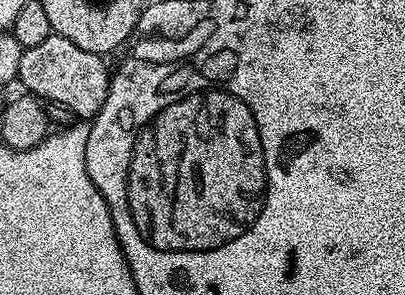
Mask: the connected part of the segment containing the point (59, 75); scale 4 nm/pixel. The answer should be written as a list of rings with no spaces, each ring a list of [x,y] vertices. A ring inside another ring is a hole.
[[[52,33],[48,41],[40,41],[40,45],[23,50],[17,82],[23,83],[29,94],[47,104],[59,103],[72,114],[90,121],[104,105],[104,97],[108,97],[111,72],[106,71],[106,62],[103,56],[88,53],[80,49],[80,45],[72,45],[72,41]]]

